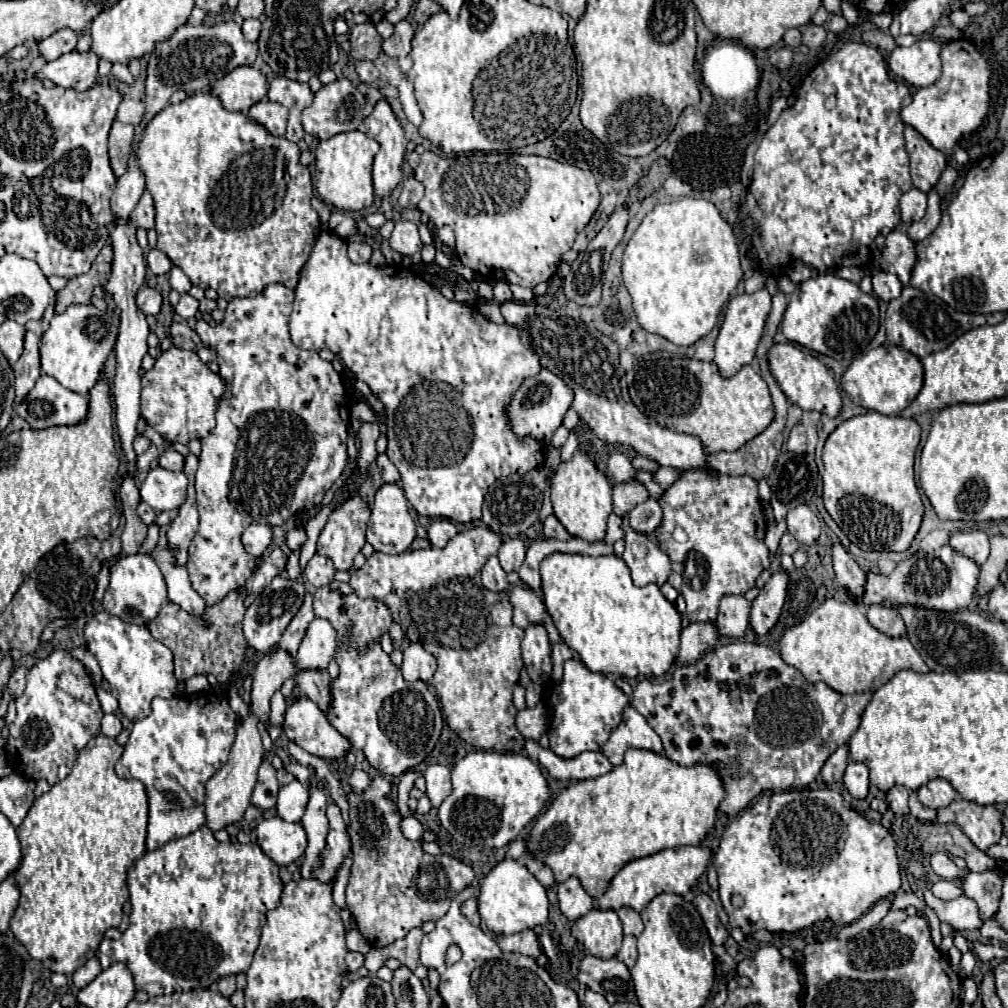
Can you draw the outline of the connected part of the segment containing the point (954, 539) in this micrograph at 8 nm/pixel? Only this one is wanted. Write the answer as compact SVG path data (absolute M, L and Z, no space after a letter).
M957 531L951 535L949 543L957 553L973 559L977 565L985 563L989 557L989 537L983 531Z

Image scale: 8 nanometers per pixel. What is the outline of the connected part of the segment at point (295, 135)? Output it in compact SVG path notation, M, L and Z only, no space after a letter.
M275 77L275 79L269 81L267 99L275 101L275 103L281 103L289 111L285 139L293 141L293 143L303 139L305 131L303 131L303 125L301 125L301 111L309 103L313 103L313 93L311 93L309 85L297 83L297 81L285 79L285 77Z

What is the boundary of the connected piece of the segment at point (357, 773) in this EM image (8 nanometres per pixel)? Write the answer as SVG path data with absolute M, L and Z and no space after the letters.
M354 769L349 777L349 785L353 791L361 793L370 785L369 775L362 770Z

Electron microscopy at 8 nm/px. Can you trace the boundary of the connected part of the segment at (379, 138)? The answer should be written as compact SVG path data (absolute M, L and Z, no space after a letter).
M379 101L369 117L365 117L367 135L375 139L381 149L373 163L373 189L377 197L389 197L403 181L405 161L405 131L393 115L387 101Z

